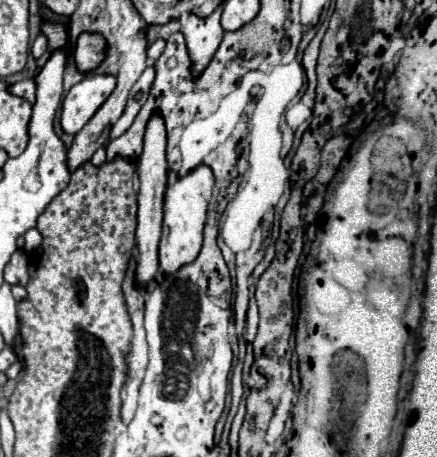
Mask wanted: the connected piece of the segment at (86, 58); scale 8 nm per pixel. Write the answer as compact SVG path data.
M81 34L75 48L75 62L79 70L89 72L105 58L105 40L101 34Z

